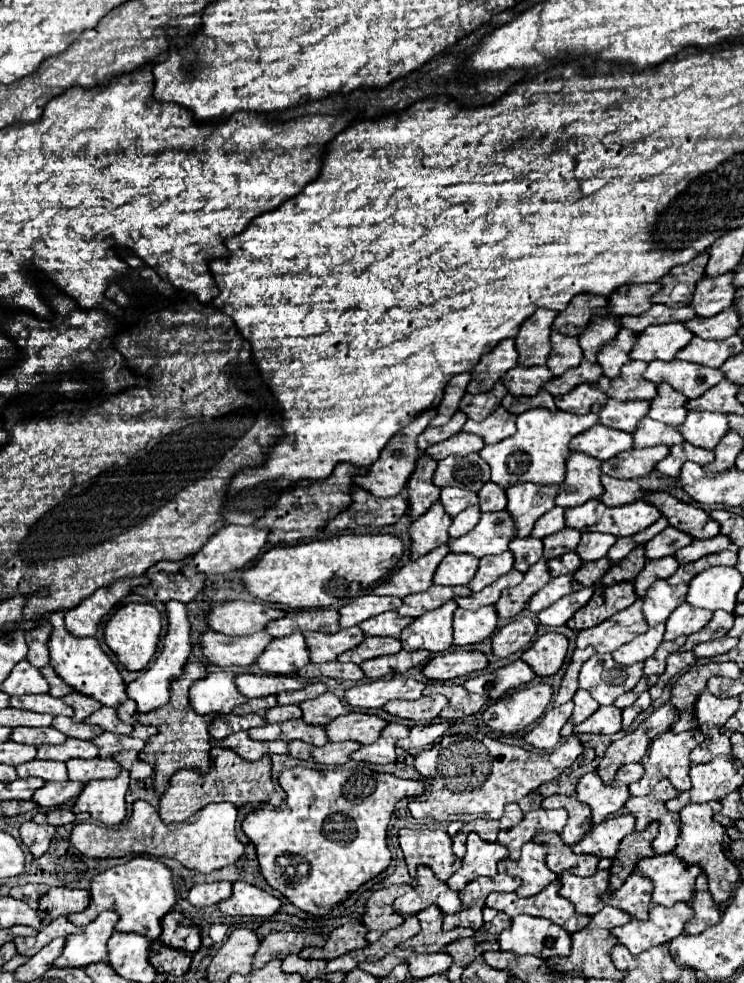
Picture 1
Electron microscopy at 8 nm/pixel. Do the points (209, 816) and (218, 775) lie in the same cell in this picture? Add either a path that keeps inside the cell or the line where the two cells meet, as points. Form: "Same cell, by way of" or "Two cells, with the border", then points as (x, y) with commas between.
Two cells, with the border (158, 808), (161, 820), (166, 825), (187, 821), (200, 809), (212, 803), (228, 802), (237, 808)

